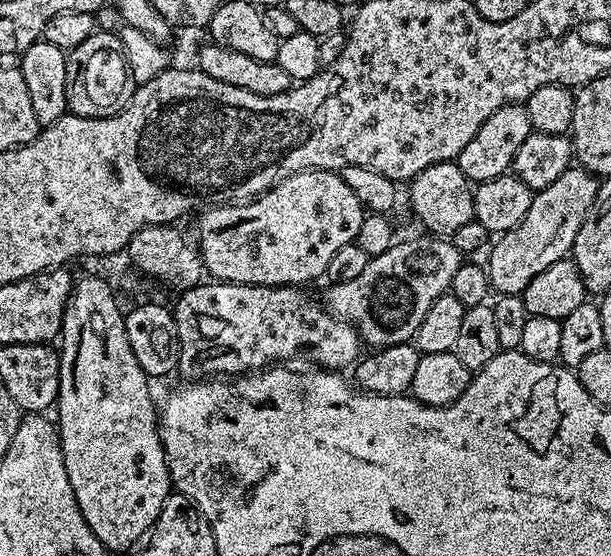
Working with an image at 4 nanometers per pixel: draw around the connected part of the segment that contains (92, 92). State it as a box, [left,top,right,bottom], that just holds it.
[67,32,138,118]

